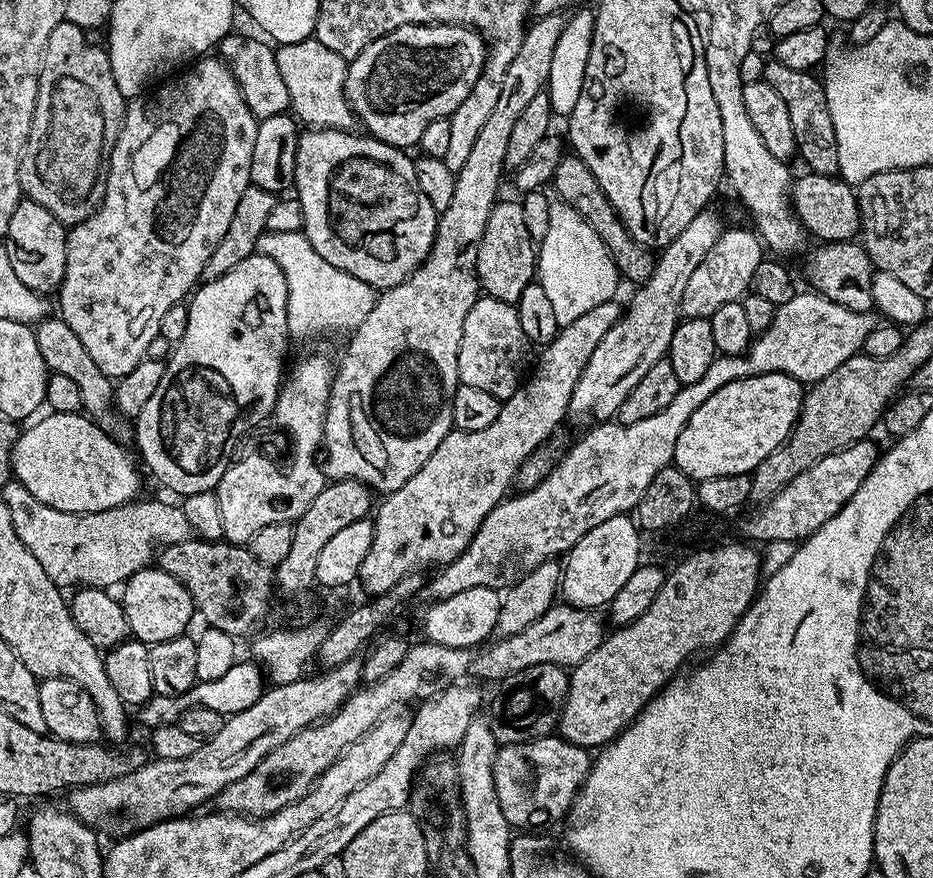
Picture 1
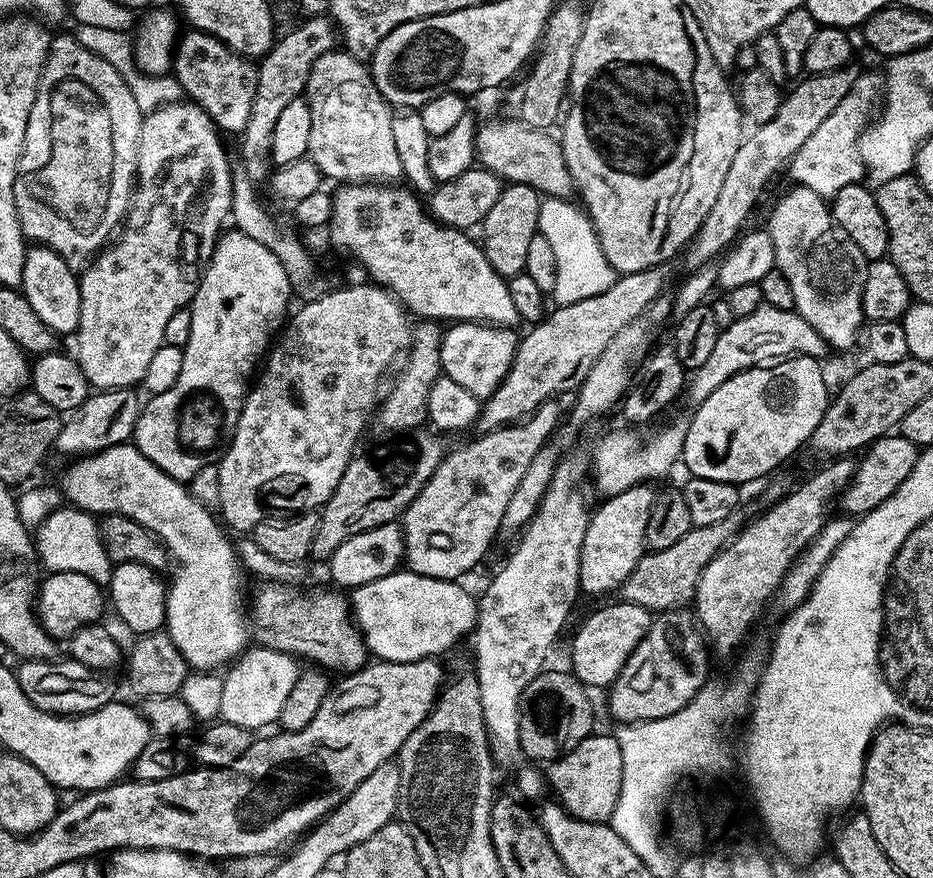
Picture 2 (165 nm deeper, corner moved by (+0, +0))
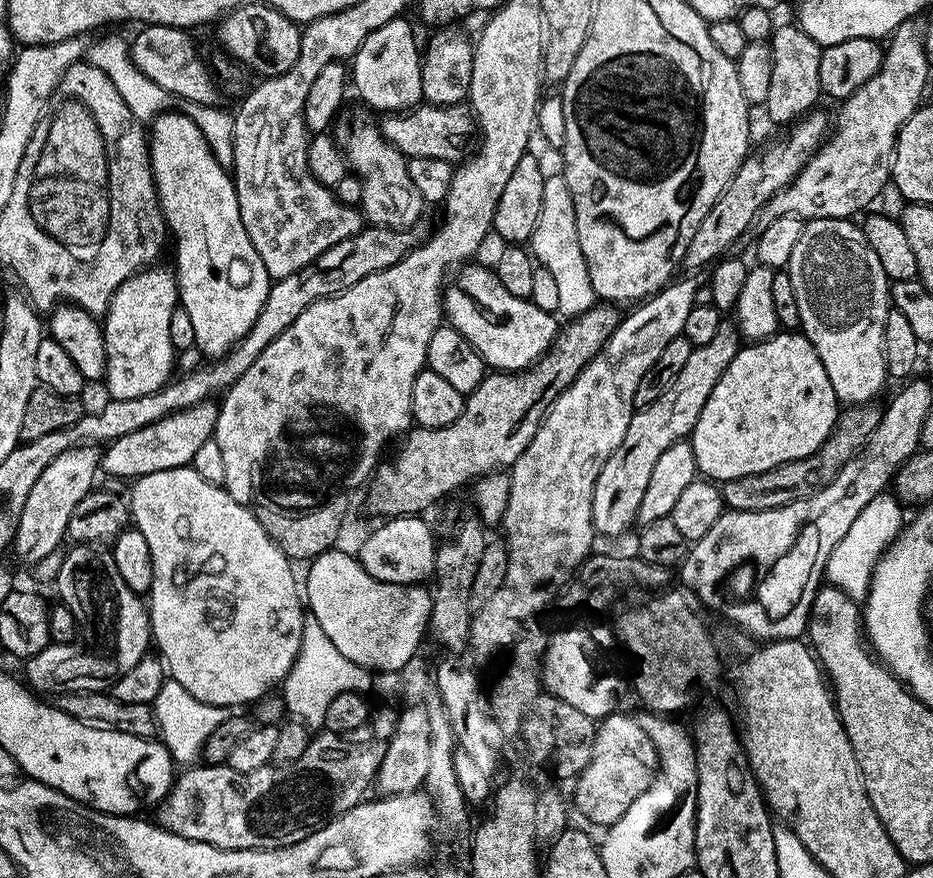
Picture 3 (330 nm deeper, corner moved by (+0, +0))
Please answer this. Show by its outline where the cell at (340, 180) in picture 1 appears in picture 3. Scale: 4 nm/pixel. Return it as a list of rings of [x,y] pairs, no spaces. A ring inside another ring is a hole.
[[[468,262],[451,277],[444,289],[444,316],[478,350],[489,369],[501,372],[523,372],[551,348],[558,331],[557,317],[534,306],[523,296],[510,294],[491,267]]]

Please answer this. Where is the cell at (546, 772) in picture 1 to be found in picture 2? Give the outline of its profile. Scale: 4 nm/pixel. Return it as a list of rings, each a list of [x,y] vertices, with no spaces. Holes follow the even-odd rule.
[[[615,735],[588,736],[578,746],[557,756],[547,768],[546,784],[551,795],[571,816],[595,824],[611,821],[622,790],[622,750]]]

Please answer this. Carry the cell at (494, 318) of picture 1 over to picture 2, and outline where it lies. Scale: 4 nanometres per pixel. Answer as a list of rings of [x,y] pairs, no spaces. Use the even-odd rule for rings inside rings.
[[[475,320],[452,322],[443,329],[440,338],[440,371],[445,376],[454,378],[458,386],[470,390],[481,400],[487,400],[498,388],[502,378],[510,370],[516,357],[518,336],[511,327],[495,324],[478,324]]]

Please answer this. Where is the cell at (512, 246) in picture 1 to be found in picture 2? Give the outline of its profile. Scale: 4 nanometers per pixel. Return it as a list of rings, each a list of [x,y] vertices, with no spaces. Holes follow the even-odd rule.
[[[508,184],[501,187],[498,202],[490,206],[486,218],[482,222],[484,228],[484,240],[482,247],[490,266],[500,276],[511,278],[524,271],[526,266],[526,250],[530,242],[538,235],[540,223],[540,193],[535,192],[528,184]]]

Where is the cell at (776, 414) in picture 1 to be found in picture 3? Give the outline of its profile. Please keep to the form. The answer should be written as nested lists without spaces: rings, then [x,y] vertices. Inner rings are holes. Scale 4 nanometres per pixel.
[[[777,331],[776,335],[770,336],[766,340],[757,340],[741,347],[734,362],[730,362],[730,366],[726,366],[726,374],[722,374],[722,378],[718,378],[718,386],[714,386],[710,398],[706,398],[706,406],[702,406],[702,414],[698,414],[698,422],[690,437],[696,467],[713,482],[746,478],[746,474],[762,474],[766,470],[774,470],[774,466],[782,466],[786,462],[794,462],[798,458],[806,458],[810,454],[814,454],[814,450],[818,450],[818,446],[822,446],[822,442],[826,442],[826,438],[832,433],[837,415],[838,401],[834,394],[834,386],[830,386],[830,378],[826,378],[826,366],[822,366],[814,346],[799,331]]]

